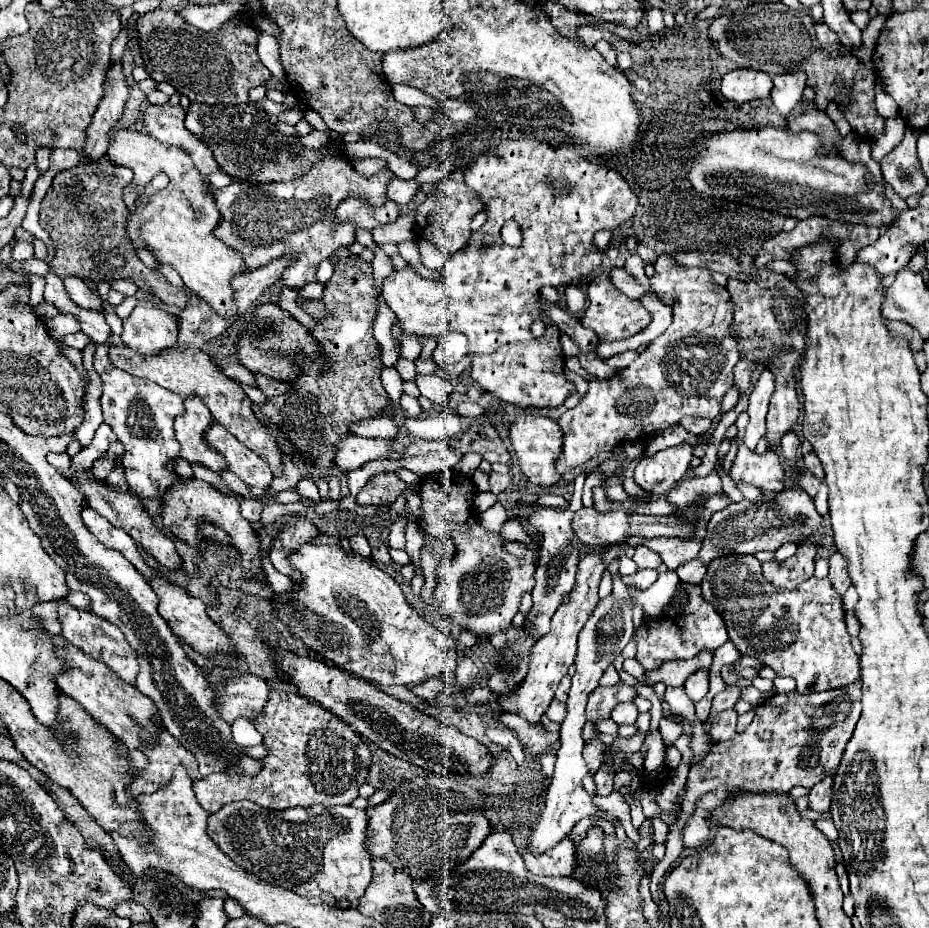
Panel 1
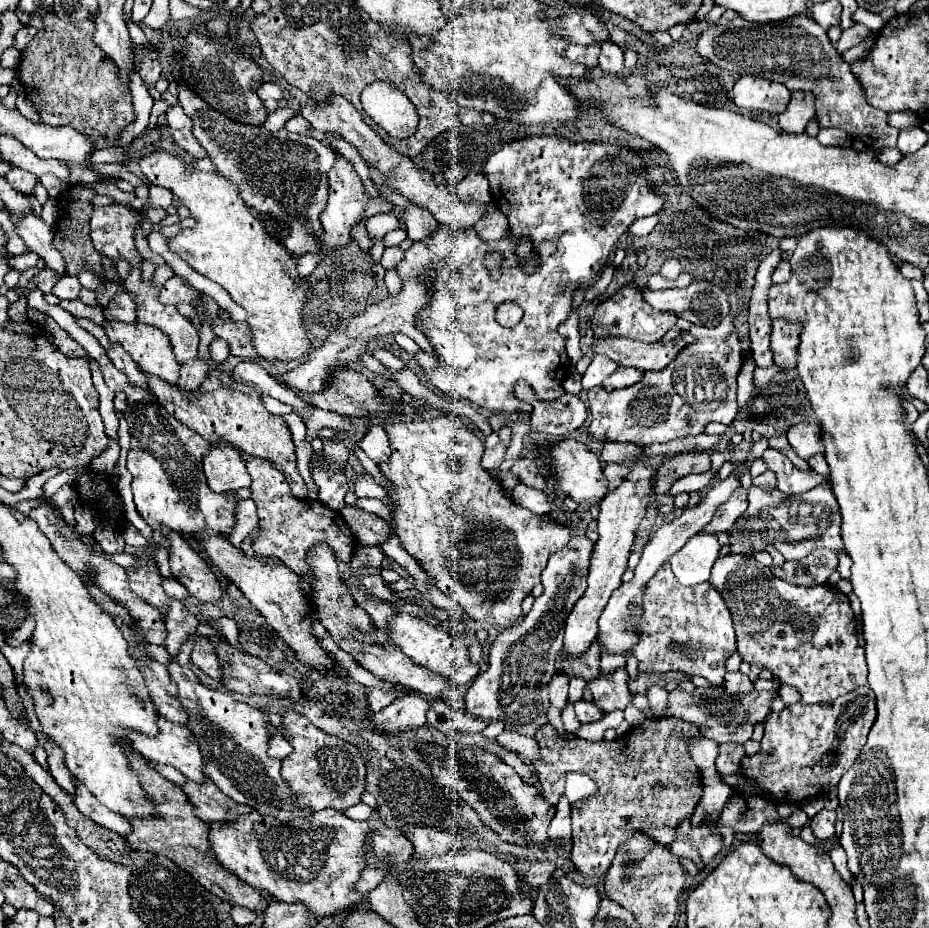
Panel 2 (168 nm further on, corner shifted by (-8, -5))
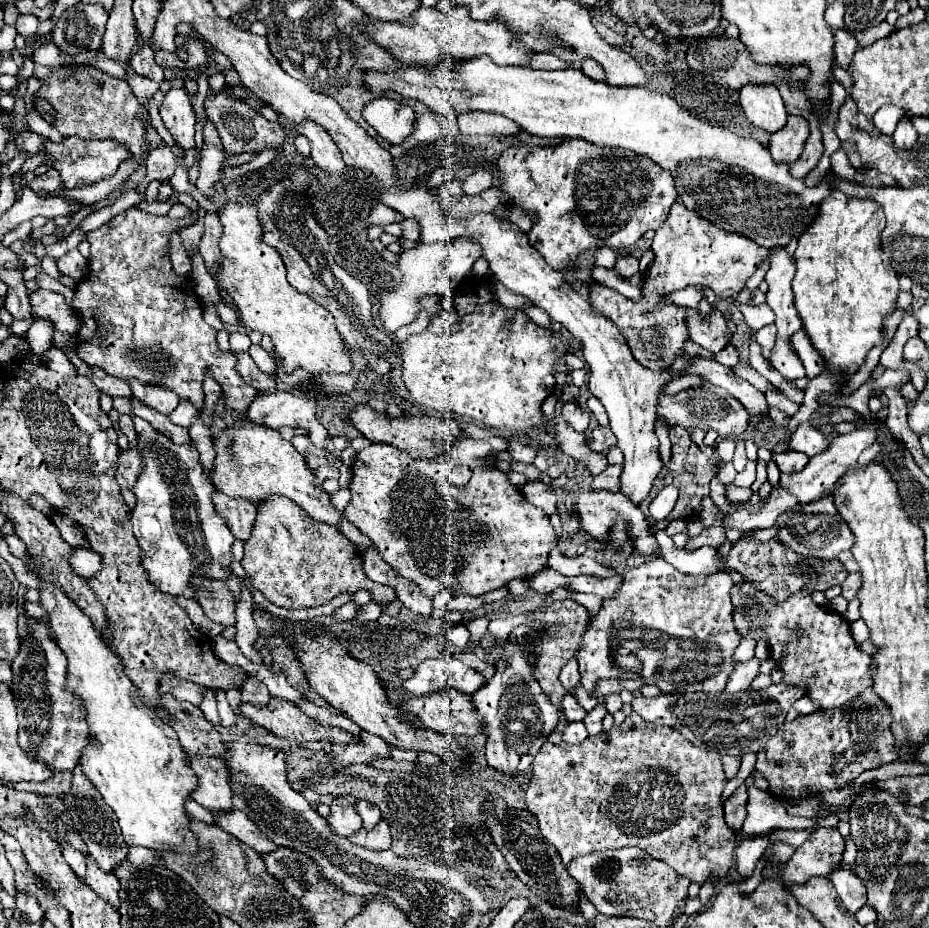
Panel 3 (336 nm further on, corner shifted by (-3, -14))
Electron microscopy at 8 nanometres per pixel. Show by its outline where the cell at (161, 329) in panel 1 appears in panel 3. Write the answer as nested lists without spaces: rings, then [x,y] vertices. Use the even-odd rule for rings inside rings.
[[[136,378],[128,380],[128,384],[130,384],[130,388],[132,388],[132,392],[134,392],[134,398],[136,398],[138,402],[154,408],[156,412],[160,412],[160,414],[164,414],[164,416],[168,416],[172,410],[176,410],[178,402],[180,402],[180,400],[176,398],[176,394],[172,394],[172,392],[166,390],[166,388],[146,386],[146,384],[140,384],[140,380],[136,380]]]

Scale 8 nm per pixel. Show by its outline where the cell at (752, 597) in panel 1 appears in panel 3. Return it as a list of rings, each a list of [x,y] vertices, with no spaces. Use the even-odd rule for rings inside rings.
[[[742,582],[732,588],[732,604],[736,612],[734,624],[740,638],[766,638],[770,644],[770,656],[784,672],[784,682],[806,684],[808,698],[818,706],[844,706],[848,700],[856,698],[856,694],[862,694],[872,686],[872,676],[868,674],[872,656],[858,648],[848,622],[836,612],[824,612],[822,606],[812,602],[808,590],[792,594],[778,606],[764,592]]]

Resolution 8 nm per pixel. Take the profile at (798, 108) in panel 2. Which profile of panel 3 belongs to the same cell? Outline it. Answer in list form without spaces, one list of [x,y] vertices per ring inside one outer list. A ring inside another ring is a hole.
[[[790,116],[786,126],[772,134],[770,138],[770,154],[776,164],[794,164],[804,150],[804,144],[810,136],[810,126],[800,116]]]

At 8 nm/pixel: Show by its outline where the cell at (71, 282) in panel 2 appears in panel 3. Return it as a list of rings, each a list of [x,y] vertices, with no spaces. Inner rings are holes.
[[[38,290],[30,296],[30,306],[32,306],[34,316],[52,320],[55,329],[58,331],[76,335],[81,326],[80,319],[72,306],[58,292]]]

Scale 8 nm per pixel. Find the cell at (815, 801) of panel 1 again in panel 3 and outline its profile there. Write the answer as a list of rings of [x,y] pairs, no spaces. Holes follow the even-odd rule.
[[[818,828],[806,844],[794,850],[784,870],[780,870],[780,878],[786,886],[808,884],[814,876],[826,878],[842,864],[844,850],[844,838],[836,828]]]

